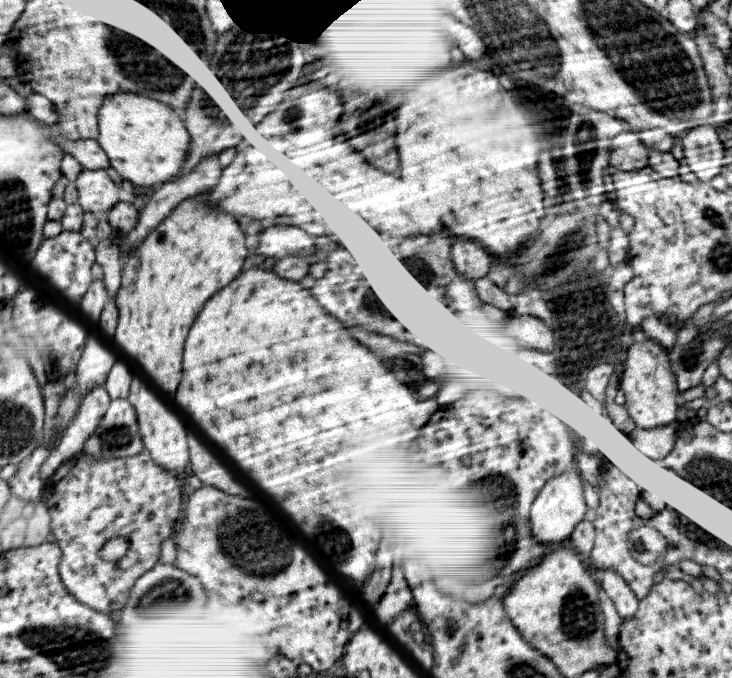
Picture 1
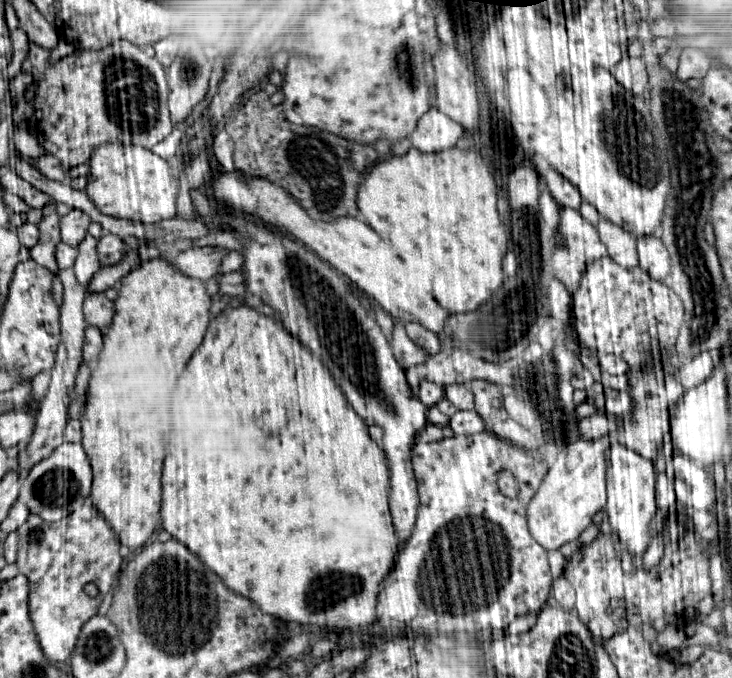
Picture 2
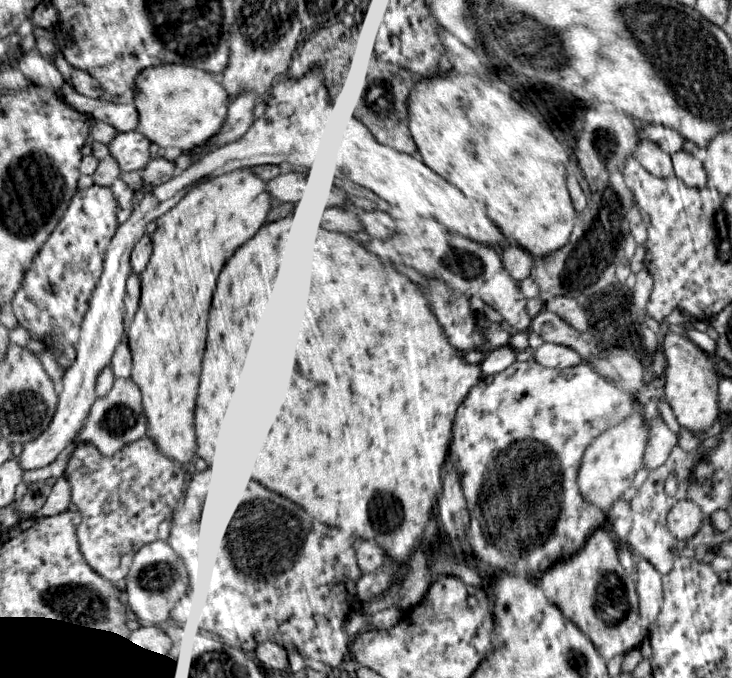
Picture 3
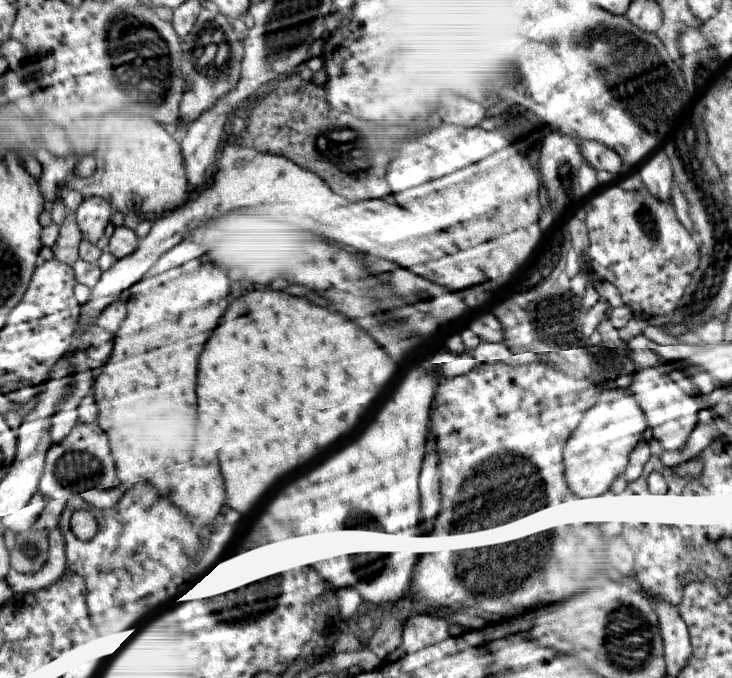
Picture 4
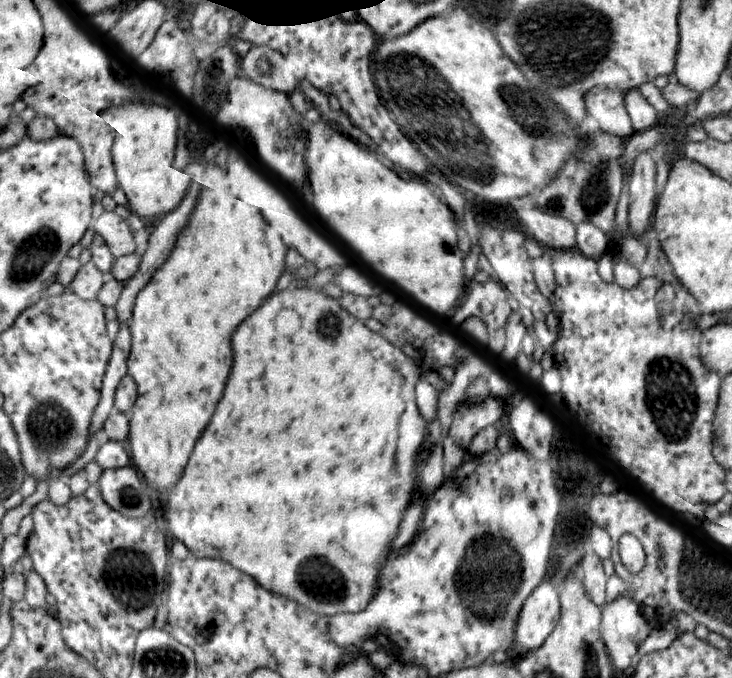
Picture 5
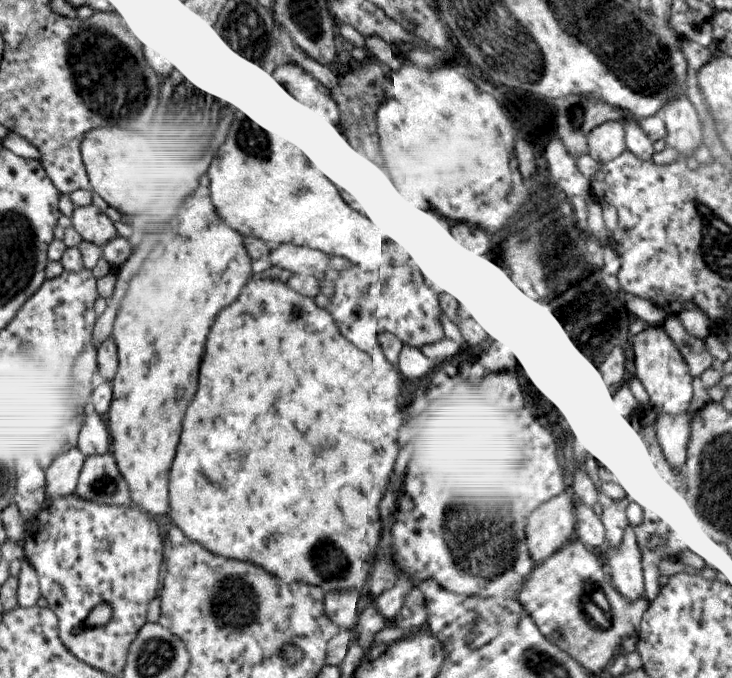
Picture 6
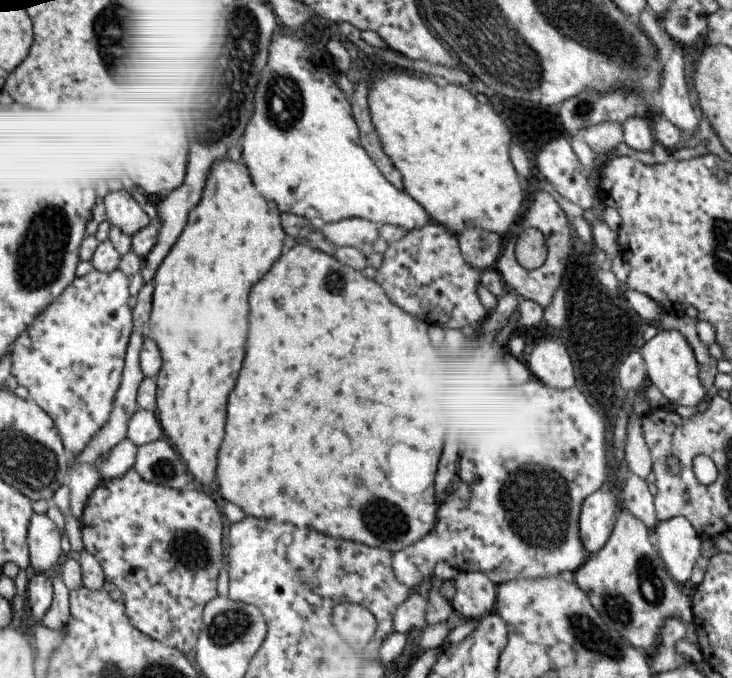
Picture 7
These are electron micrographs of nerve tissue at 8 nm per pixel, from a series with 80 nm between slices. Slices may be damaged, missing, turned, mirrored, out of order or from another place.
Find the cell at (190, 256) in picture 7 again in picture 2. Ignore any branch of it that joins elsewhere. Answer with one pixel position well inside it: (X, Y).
(124, 419)

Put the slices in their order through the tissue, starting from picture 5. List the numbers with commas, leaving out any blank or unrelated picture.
5, 7, 6, 1, 3, 4, 2

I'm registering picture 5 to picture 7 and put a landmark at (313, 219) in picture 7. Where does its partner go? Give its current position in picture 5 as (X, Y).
(313, 263)

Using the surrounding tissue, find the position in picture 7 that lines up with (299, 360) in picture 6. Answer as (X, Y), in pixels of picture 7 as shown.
(342, 332)

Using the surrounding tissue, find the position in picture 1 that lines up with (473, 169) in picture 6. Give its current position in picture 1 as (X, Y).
(483, 174)

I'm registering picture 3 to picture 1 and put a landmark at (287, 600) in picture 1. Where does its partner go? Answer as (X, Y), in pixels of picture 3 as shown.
(283, 597)

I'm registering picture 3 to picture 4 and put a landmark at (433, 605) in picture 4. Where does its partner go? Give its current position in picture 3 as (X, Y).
(457, 565)

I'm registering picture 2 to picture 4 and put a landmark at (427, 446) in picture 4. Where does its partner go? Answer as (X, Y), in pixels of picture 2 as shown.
(397, 509)

